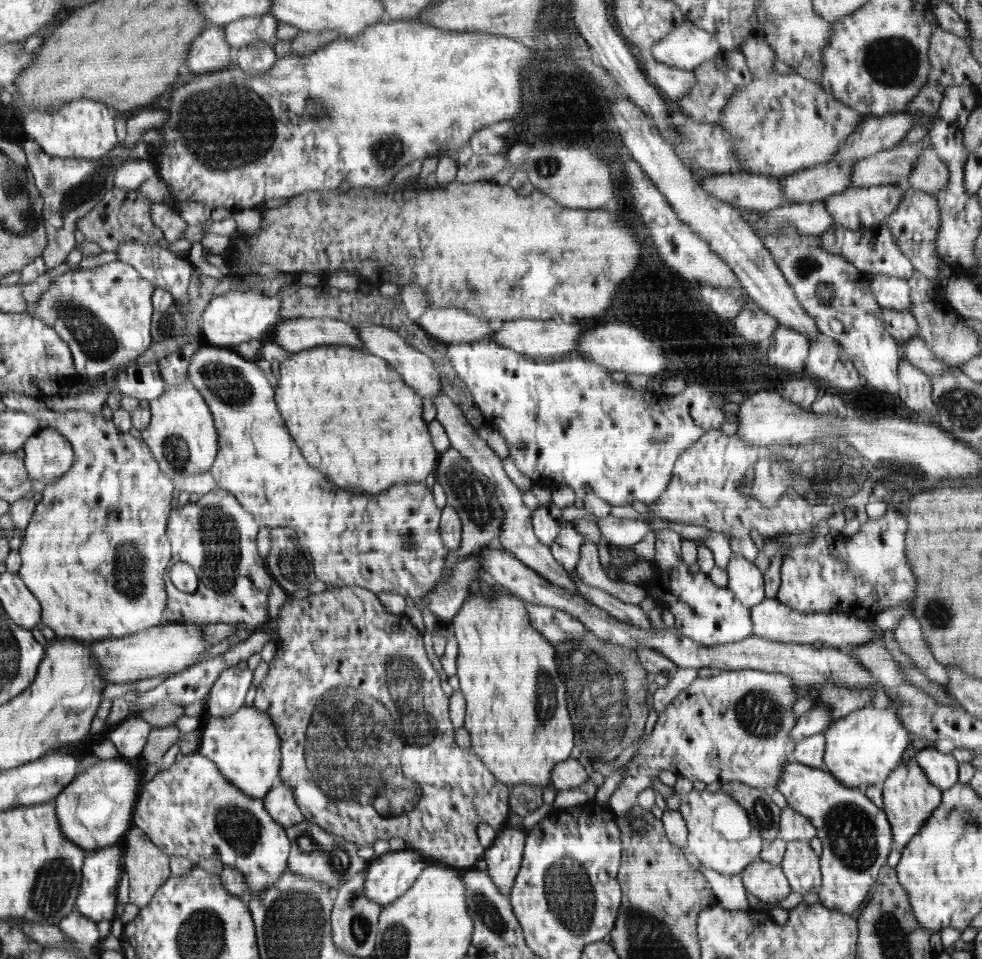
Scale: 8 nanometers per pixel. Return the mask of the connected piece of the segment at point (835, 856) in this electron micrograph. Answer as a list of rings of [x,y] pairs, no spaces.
[[[791,760],[786,763],[785,772],[782,772],[774,790],[779,791],[788,802],[788,807],[802,813],[810,819],[817,830],[817,837],[821,840],[820,870],[822,873],[822,886],[819,889],[819,902],[830,910],[838,910],[844,914],[856,912],[864,907],[869,898],[868,892],[876,882],[886,859],[894,847],[892,828],[883,811],[872,800],[868,799],[864,790],[843,786],[830,772],[804,766]]]

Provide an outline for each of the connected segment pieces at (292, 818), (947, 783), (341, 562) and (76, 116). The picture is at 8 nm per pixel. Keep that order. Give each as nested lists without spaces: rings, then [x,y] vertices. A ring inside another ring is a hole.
[[[277,782],[272,787],[268,796],[264,797],[264,803],[274,822],[278,822],[280,826],[290,828],[305,820],[305,815],[302,814],[290,786],[282,782]]]
[[[931,746],[920,749],[915,758],[918,766],[926,772],[929,782],[941,792],[949,790],[959,782],[959,762],[951,753],[942,753]]]
[[[207,343],[201,344],[196,349],[196,353],[192,353],[190,357],[190,365],[188,365],[188,374],[186,376],[192,384],[198,388],[198,392],[202,394],[202,398],[209,405],[209,409],[213,413],[213,421],[216,423],[218,430],[218,440],[220,450],[218,451],[216,461],[210,470],[216,481],[217,487],[229,490],[230,494],[234,494],[238,498],[238,502],[242,503],[242,508],[250,511],[253,518],[257,519],[258,525],[269,528],[286,527],[296,531],[301,546],[310,553],[313,562],[313,571],[317,580],[322,580],[326,585],[335,584],[337,587],[358,586],[366,590],[379,592],[392,592],[406,596],[411,596],[416,600],[423,598],[432,587],[436,586],[436,582],[440,580],[442,571],[445,567],[447,555],[450,552],[446,548],[445,540],[441,534],[441,512],[440,508],[434,502],[433,490],[425,484],[425,482],[408,482],[407,484],[396,484],[386,492],[380,492],[377,496],[370,494],[350,494],[350,491],[338,488],[336,484],[328,482],[326,476],[320,470],[310,466],[306,462],[305,456],[297,448],[297,444],[293,442],[293,436],[290,434],[288,427],[285,425],[285,419],[281,417],[281,411],[276,408],[274,402],[274,388],[268,382],[266,374],[258,368],[258,364],[254,361],[245,359],[235,349],[223,349]]]
[[[81,99],[68,102],[58,114],[38,114],[28,112],[24,118],[27,139],[40,144],[42,150],[52,158],[92,158],[98,159],[110,153],[118,145],[118,134],[114,124],[114,109],[102,102]]]

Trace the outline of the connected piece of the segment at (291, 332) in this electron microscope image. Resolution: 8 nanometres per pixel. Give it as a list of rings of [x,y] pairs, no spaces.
[[[330,317],[280,320],[273,327],[273,335],[274,343],[291,353],[336,344],[348,344],[365,350],[356,327]]]

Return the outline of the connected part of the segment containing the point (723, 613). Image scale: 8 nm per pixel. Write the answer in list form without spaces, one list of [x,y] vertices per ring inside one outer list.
[[[655,564],[653,573],[645,582],[640,583],[647,596],[656,599],[660,606],[665,606],[675,617],[678,631],[706,647],[726,645],[742,641],[752,635],[752,610],[738,599],[729,588],[716,588],[709,575],[701,570],[699,574],[688,572],[686,564],[672,570],[662,570]]]

